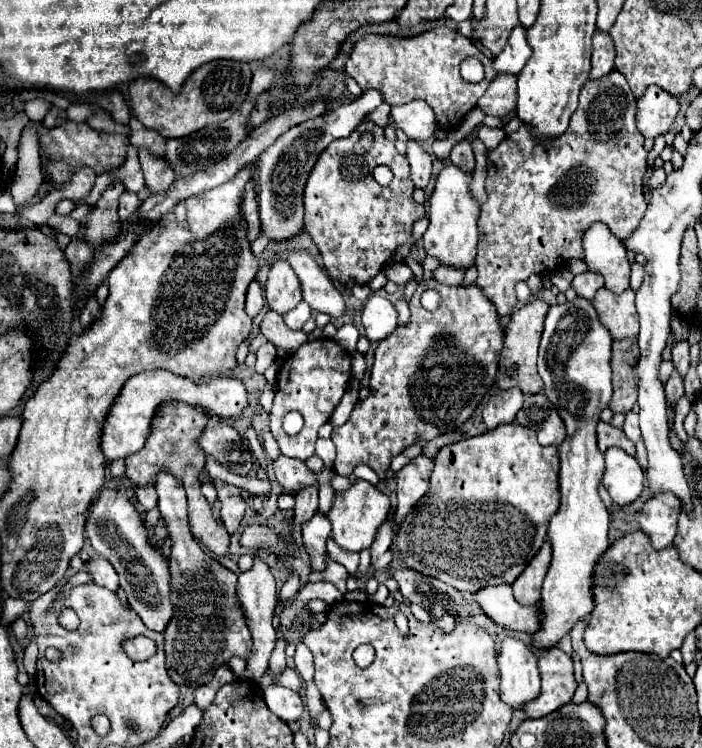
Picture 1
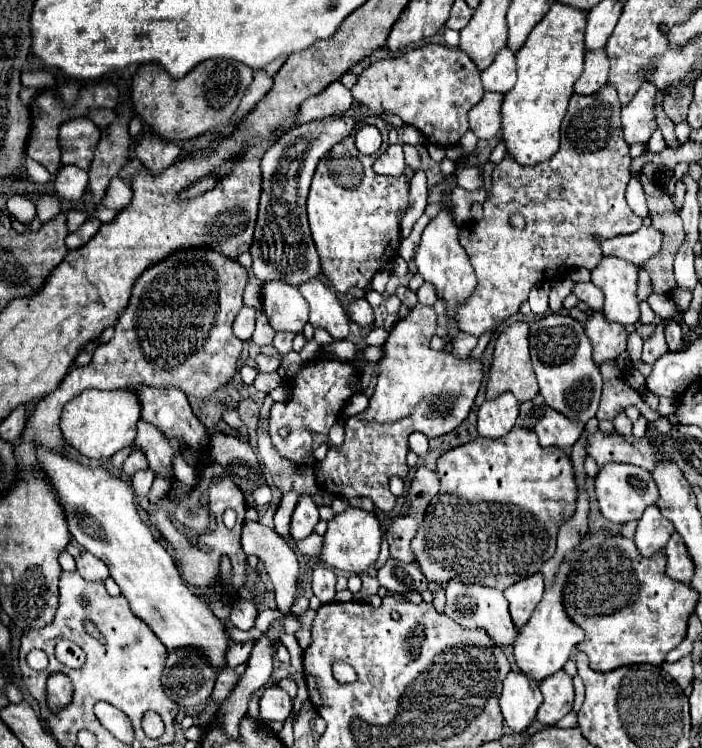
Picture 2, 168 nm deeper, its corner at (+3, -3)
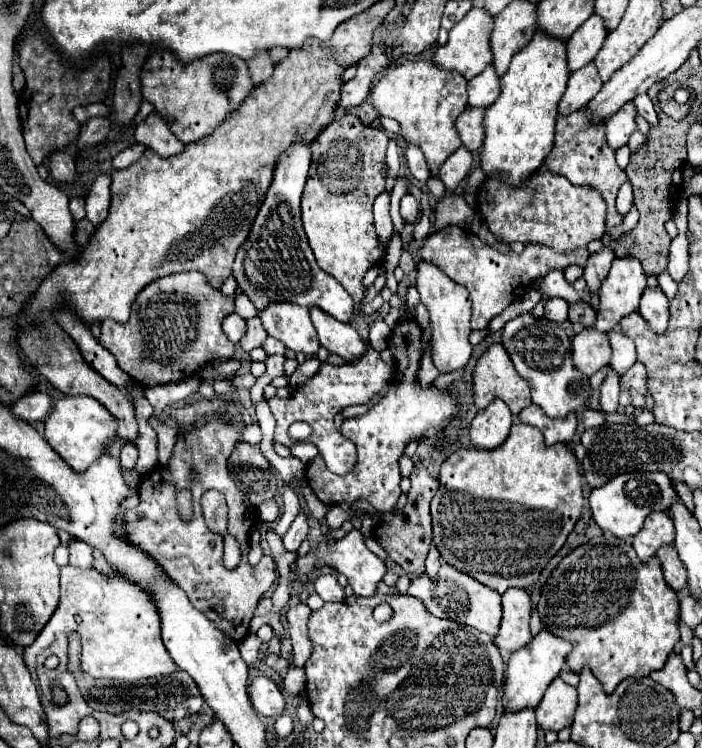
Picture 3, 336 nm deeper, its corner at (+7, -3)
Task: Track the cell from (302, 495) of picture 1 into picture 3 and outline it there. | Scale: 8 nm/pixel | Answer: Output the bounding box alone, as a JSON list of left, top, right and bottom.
[283,512,309,550]

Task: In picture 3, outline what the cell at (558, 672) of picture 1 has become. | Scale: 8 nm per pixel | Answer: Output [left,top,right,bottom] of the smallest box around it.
[537,676,577,730]

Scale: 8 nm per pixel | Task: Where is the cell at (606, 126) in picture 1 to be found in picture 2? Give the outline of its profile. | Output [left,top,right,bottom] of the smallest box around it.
[457,84,643,336]

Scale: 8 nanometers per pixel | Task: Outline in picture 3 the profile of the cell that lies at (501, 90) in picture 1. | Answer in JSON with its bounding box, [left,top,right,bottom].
[455,106,485,152]

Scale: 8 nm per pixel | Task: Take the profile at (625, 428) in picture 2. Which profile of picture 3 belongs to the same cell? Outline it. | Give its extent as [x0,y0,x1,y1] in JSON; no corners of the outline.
[601,372,619,414]

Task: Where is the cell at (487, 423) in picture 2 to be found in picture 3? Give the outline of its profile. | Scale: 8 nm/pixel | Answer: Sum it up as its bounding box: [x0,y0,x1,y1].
[471,400,513,450]

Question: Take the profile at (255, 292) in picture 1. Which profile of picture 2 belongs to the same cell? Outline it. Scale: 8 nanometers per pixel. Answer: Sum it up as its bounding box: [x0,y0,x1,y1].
[233,306,255,340]

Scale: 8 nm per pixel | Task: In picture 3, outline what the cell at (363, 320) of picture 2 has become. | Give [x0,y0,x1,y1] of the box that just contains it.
[233,140,355,322]

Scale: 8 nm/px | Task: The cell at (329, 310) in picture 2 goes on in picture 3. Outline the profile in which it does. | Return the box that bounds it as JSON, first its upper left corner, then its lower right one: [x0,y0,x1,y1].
[309,306,365,362]

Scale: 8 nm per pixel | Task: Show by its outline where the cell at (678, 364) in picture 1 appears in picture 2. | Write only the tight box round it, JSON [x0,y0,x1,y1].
[663,320,683,352]

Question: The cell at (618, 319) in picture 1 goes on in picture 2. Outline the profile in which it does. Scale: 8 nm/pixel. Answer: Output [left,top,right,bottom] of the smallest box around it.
[585,312,625,364]

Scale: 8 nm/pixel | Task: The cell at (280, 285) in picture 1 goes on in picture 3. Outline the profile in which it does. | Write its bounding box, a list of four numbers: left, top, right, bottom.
[259,302,317,356]

